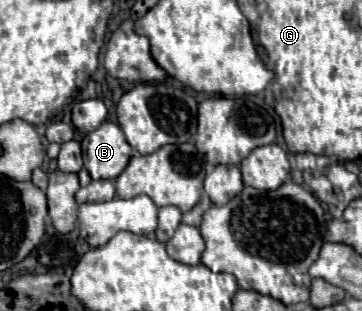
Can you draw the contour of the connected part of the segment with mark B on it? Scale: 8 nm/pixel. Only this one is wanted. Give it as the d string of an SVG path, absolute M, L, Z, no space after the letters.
M108 120L82 140L82 150L84 168L92 180L114 180L132 156L132 146L126 142L120 126Z

